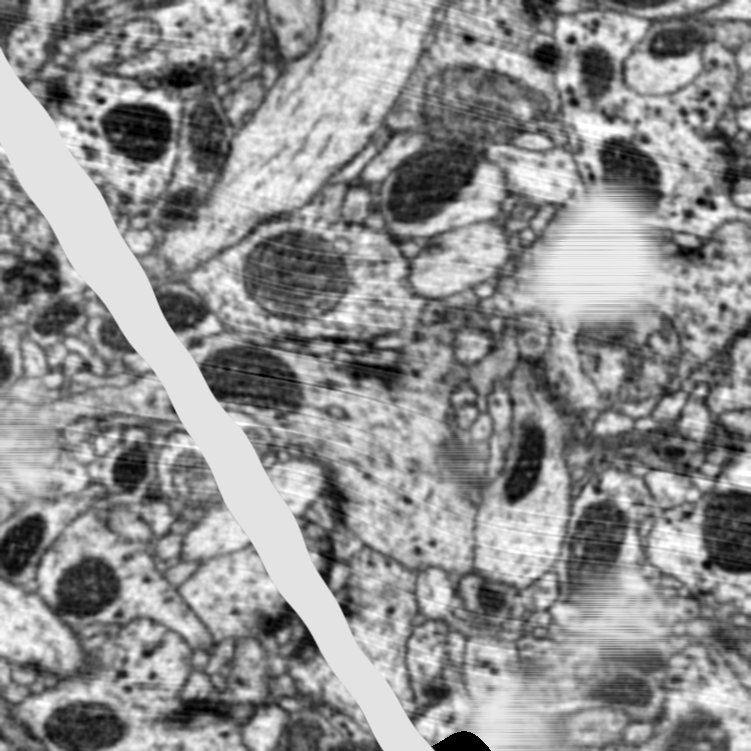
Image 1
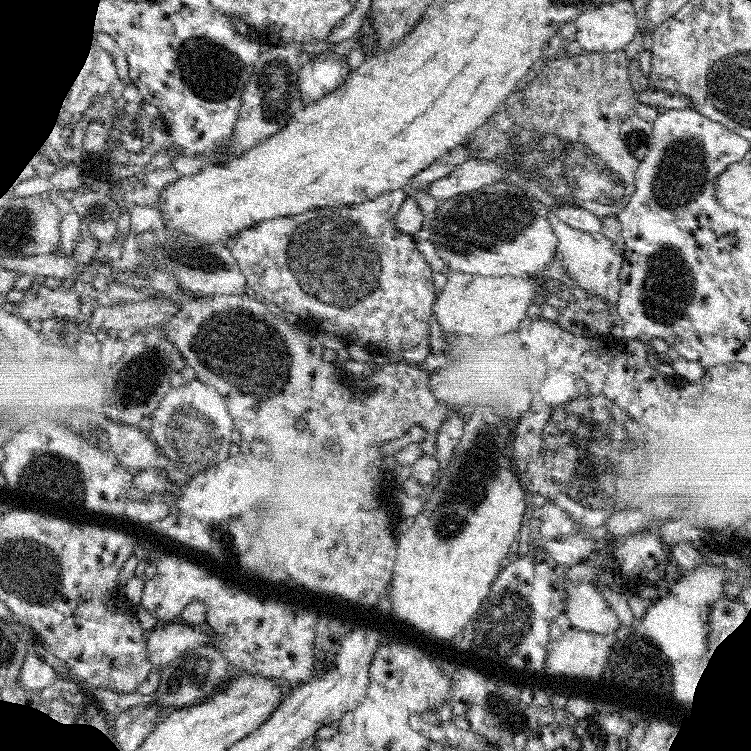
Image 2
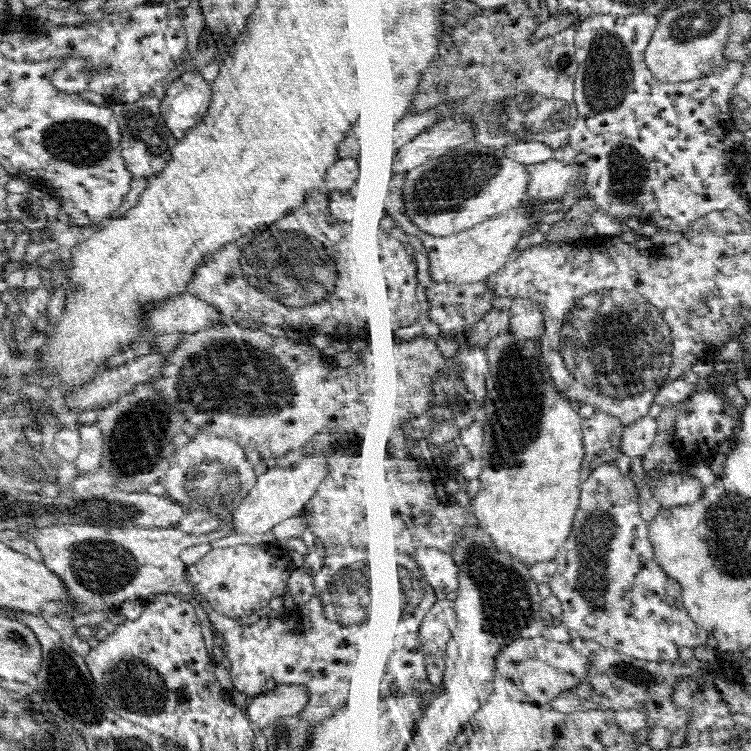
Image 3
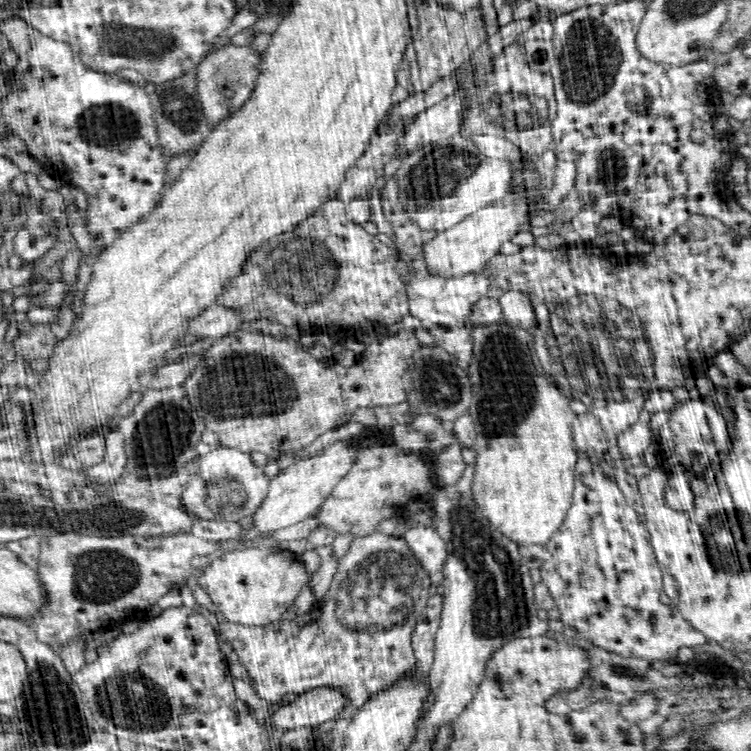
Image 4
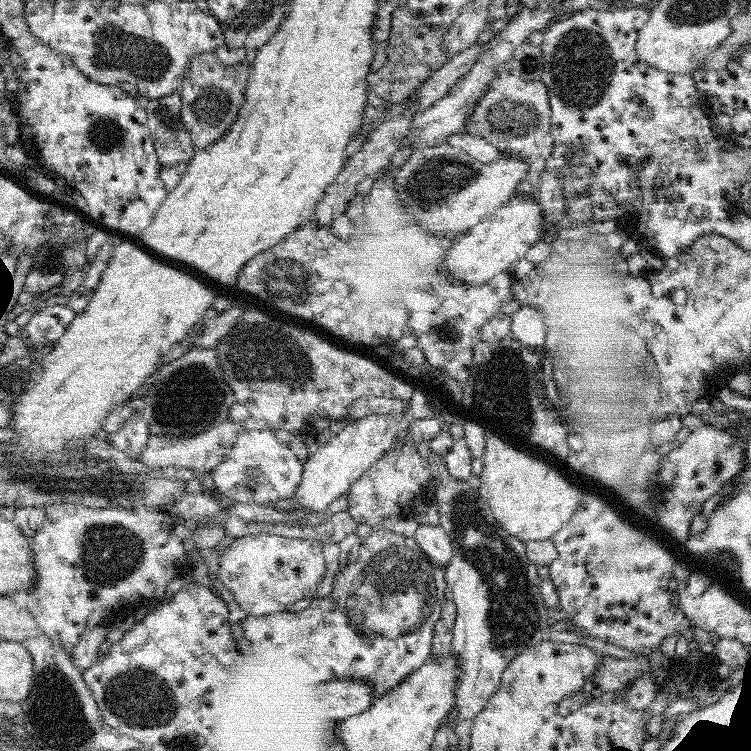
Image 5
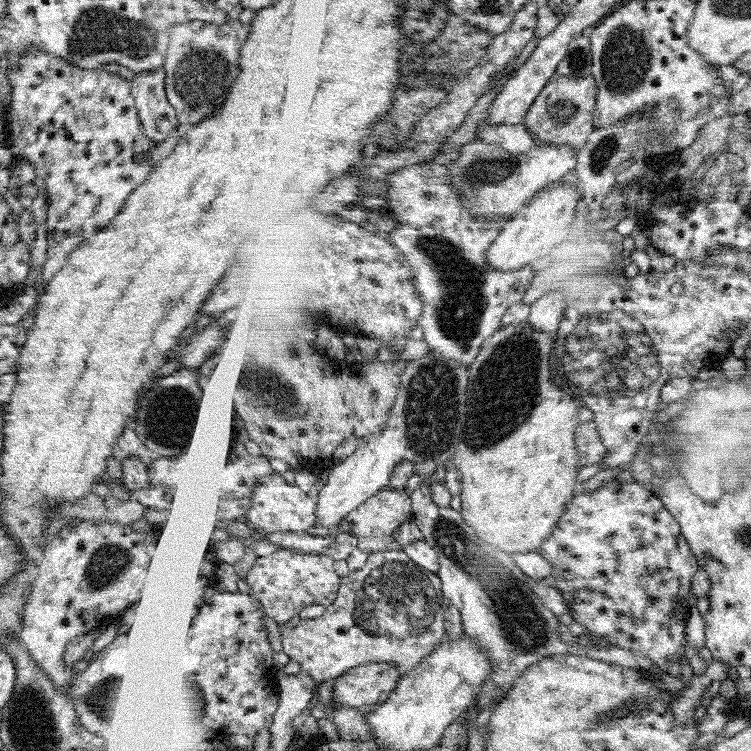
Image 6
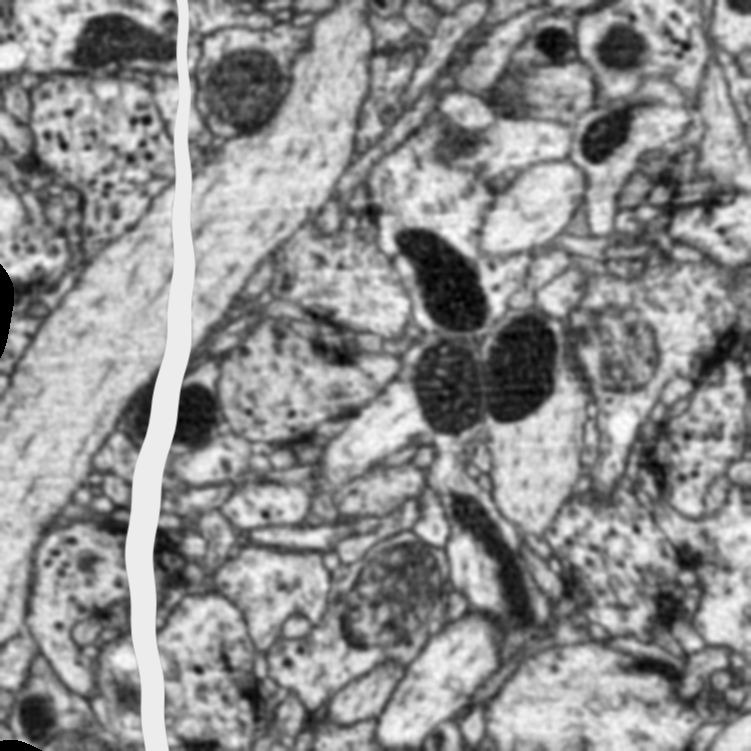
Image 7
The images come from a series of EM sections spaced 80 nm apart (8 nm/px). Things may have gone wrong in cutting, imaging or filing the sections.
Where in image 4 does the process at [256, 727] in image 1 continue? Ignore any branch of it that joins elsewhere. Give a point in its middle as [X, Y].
[321, 705]

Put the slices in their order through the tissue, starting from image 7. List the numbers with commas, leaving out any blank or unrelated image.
7, 6, 5, 4, 3, 2, 1

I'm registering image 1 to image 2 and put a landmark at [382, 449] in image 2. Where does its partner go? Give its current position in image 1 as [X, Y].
[436, 425]

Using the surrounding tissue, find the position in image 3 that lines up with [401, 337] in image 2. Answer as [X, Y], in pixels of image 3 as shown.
[401, 316]

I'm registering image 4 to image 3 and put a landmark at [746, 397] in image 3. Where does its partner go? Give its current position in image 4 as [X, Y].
[730, 410]

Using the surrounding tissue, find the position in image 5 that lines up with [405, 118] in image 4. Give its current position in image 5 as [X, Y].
[385, 132]

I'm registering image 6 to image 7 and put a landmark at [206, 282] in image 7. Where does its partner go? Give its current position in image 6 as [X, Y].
[179, 280]

